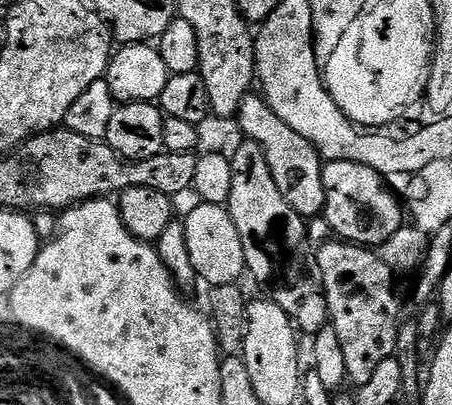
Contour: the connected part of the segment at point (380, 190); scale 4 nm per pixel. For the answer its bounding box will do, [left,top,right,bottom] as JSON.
[323,162,405,247]

